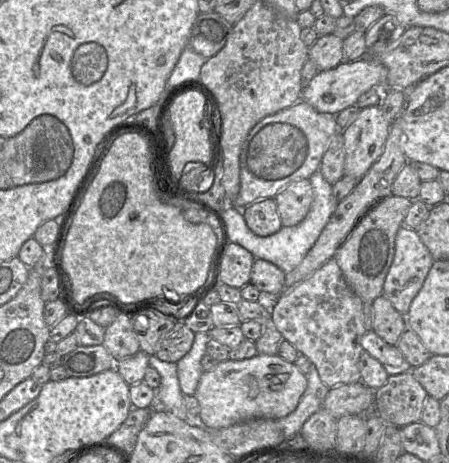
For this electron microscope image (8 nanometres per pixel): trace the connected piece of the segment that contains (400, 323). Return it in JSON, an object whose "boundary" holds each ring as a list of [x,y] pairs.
{"boundary":[[[383,294],[374,299],[371,304],[372,331],[386,343],[396,346],[400,336],[408,328],[406,316],[400,314]]]}

